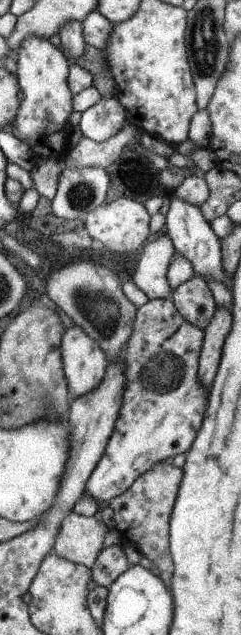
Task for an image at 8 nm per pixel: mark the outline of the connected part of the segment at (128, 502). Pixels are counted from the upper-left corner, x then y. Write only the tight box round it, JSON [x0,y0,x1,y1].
[106,461,183,589]

